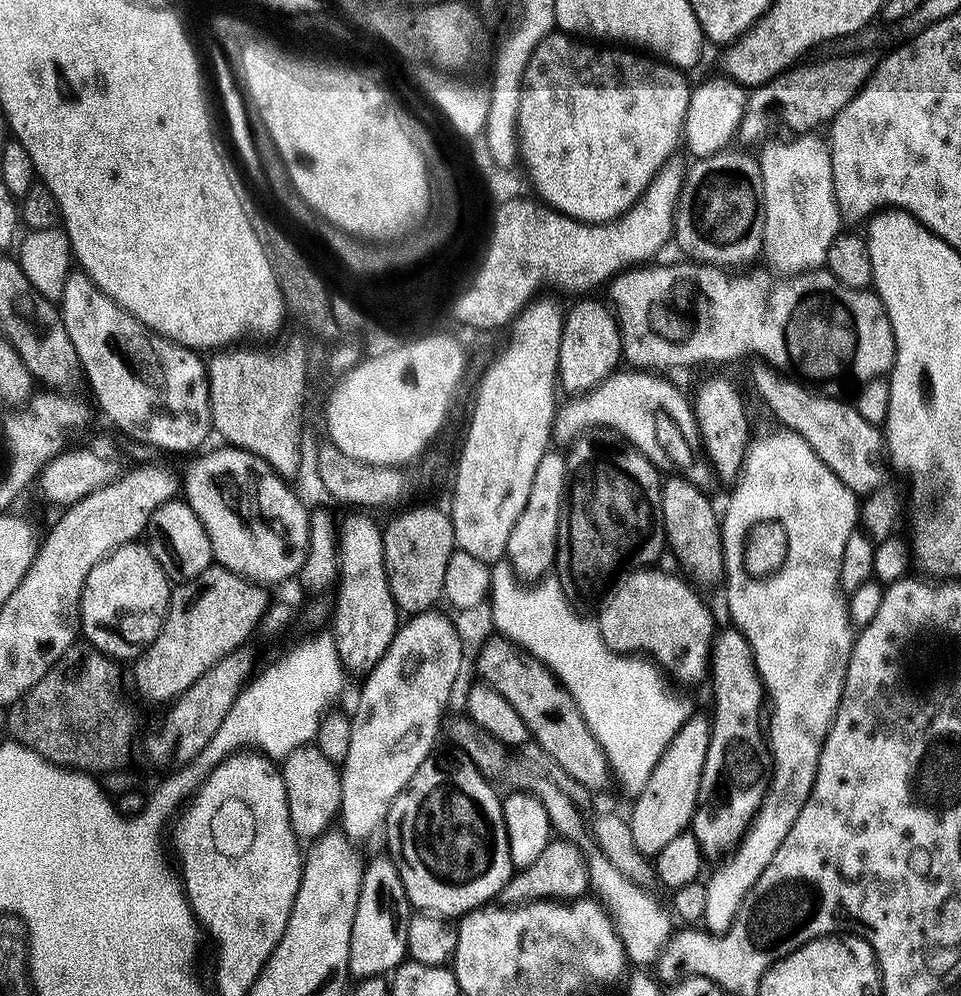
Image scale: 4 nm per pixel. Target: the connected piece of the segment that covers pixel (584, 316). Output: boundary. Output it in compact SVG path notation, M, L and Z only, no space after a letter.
M588 297L569 306L565 313L557 377L561 389L572 392L568 394L582 394L595 387L609 375L608 370L616 362L614 350L616 354L620 337L615 315L604 302L603 305Z

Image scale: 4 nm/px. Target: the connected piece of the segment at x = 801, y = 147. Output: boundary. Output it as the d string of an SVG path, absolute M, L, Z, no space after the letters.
M807 134L795 140L773 139L759 149L764 187L762 256L782 276L815 271L825 265L830 243L842 230L834 198L832 153L825 137Z

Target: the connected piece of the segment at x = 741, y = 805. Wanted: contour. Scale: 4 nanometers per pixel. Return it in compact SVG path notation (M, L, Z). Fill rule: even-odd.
M735 626L727 627L715 633L710 651L710 680L712 676L716 713L710 716L712 737L702 770L696 812L690 825L698 846L708 858L719 857L747 832L763 803L766 773L770 768L770 753L762 731L762 712L760 716L760 707L766 704L764 684L752 661L750 642L746 642Z

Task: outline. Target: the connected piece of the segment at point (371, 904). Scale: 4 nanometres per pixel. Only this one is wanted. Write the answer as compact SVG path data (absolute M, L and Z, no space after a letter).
M395 874L362 878L354 926L350 930L350 958L348 970L353 977L378 976L391 973L406 959L406 930L414 909L402 886L402 878Z

